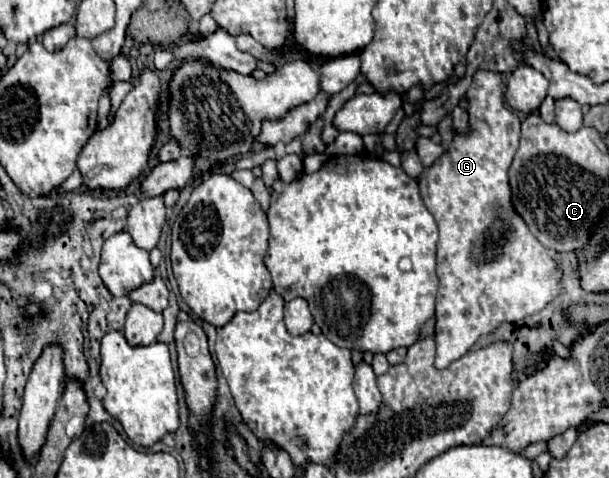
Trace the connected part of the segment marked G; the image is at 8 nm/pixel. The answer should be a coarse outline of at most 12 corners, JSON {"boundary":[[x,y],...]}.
{"boundary":[[500,72],[418,176],[438,240],[436,368],[560,292],[514,210]]}

